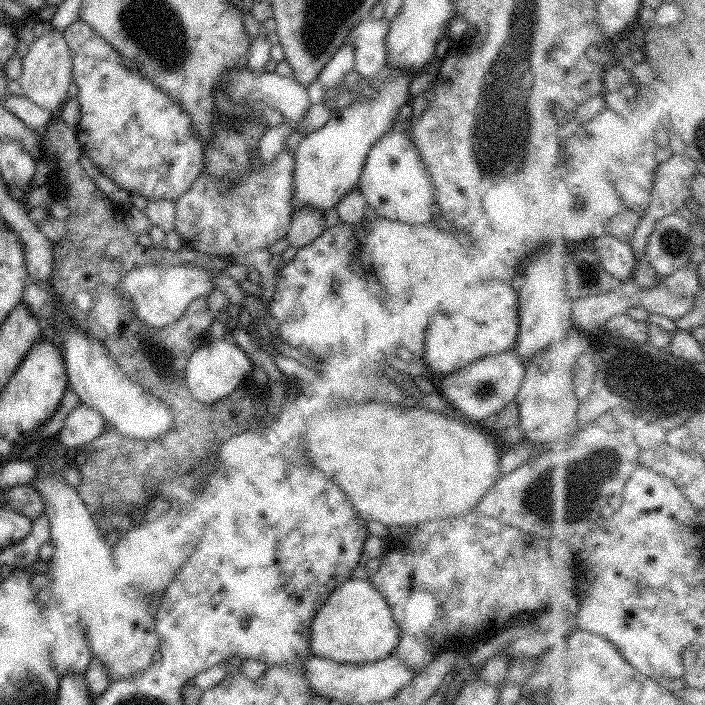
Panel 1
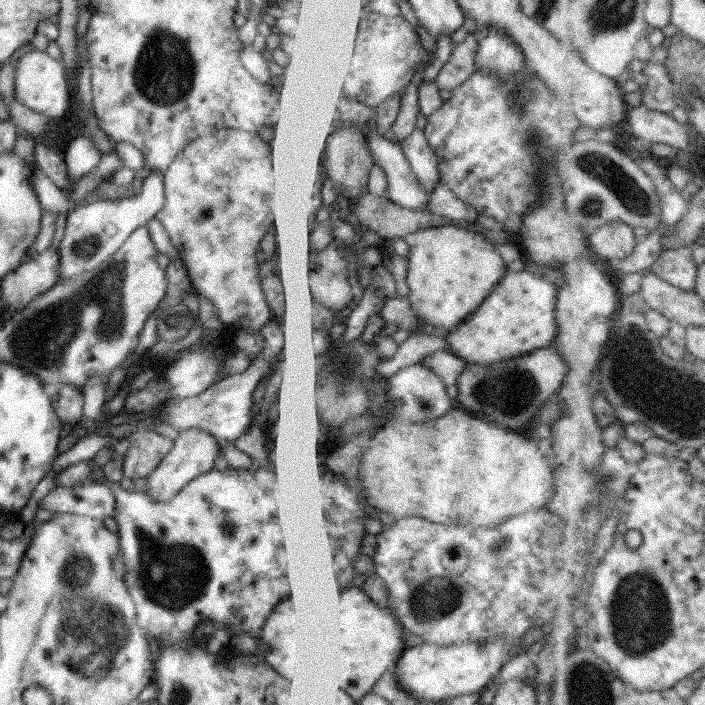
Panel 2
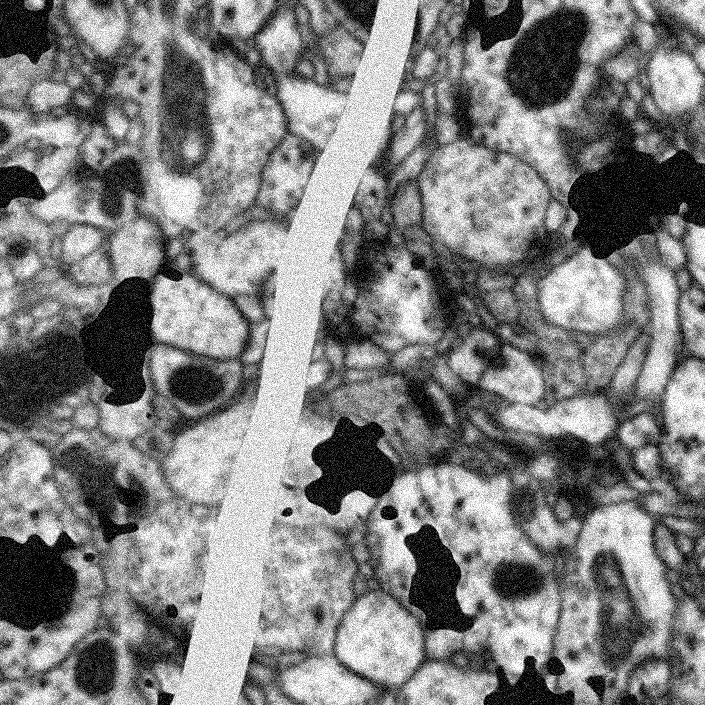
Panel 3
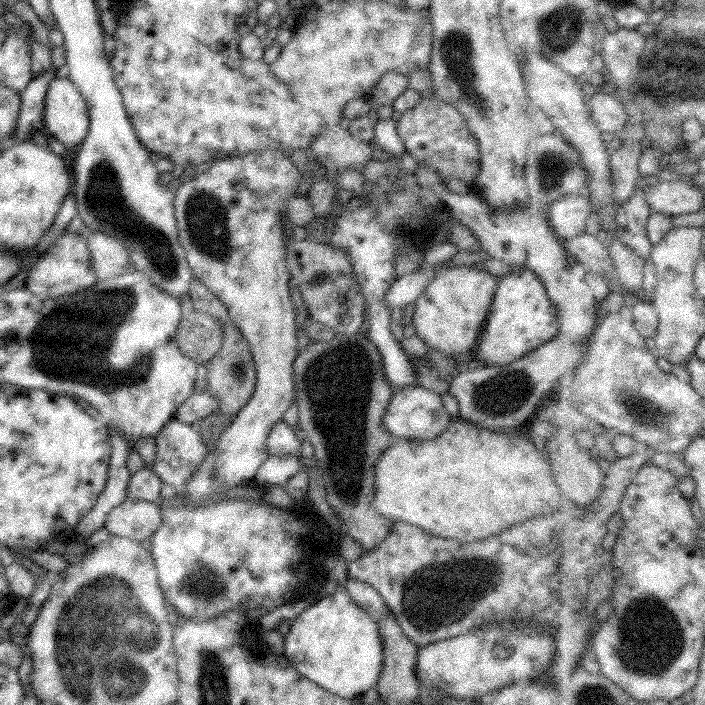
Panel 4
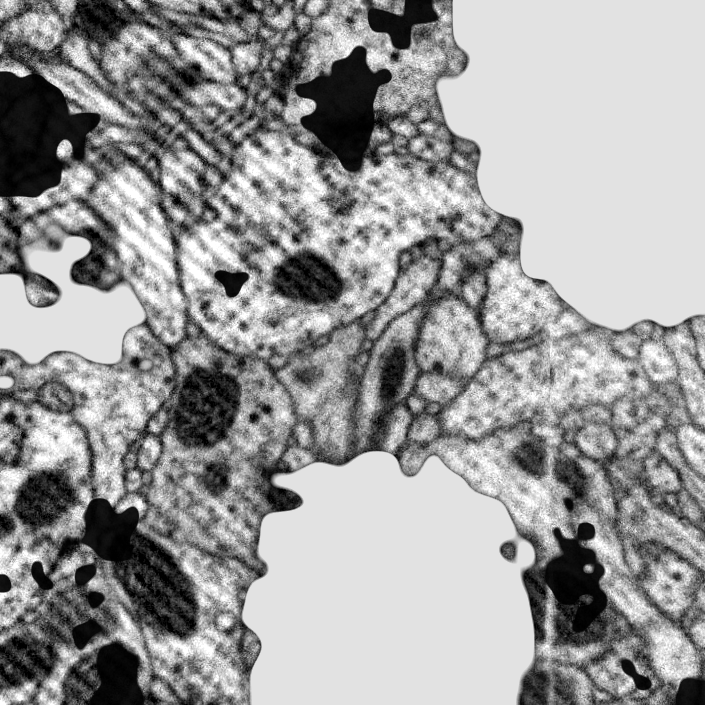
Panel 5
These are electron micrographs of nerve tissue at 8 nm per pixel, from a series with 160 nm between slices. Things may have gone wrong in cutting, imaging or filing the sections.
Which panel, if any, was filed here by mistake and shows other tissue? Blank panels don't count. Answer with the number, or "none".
none

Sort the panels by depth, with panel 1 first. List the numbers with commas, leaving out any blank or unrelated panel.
1, 3, 2, 4, 5

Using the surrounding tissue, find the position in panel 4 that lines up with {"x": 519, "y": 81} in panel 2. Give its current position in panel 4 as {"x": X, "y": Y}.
{"x": 486, "y": 68}

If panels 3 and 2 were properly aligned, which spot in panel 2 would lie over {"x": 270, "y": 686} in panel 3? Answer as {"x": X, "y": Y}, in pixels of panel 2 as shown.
{"x": 471, "y": 685}

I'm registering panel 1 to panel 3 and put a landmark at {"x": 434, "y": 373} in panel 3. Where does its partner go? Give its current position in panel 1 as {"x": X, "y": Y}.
{"x": 271, "y": 382}

